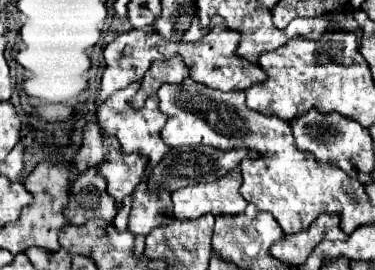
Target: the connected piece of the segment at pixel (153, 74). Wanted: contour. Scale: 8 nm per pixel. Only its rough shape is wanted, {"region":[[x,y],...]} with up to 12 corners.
{"region":[[180,55],[156,61],[148,69],[130,103],[140,109],[162,83],[188,77]]}

